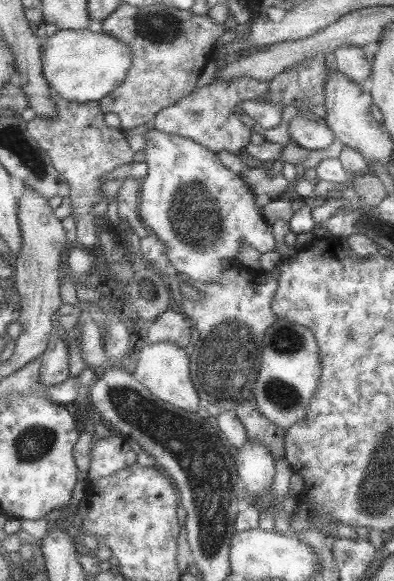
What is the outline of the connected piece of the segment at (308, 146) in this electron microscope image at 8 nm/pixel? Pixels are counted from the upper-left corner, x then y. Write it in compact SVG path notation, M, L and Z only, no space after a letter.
M302 116L292 118L287 125L289 141L306 150L322 150L332 142L332 131L324 122L311 122Z

